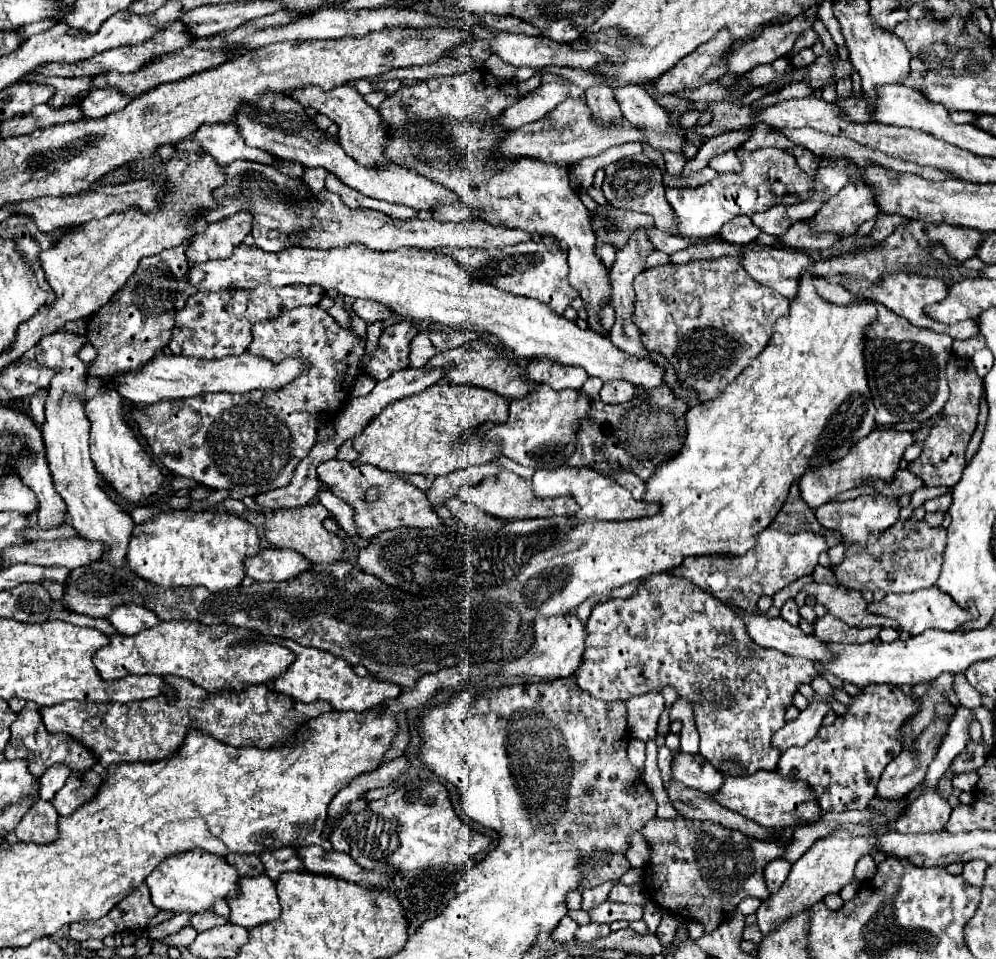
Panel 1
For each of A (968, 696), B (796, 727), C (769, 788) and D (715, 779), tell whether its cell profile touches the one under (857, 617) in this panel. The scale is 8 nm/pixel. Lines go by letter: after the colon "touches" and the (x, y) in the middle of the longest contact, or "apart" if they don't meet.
A: apart
B: apart
C: apart
D: apart

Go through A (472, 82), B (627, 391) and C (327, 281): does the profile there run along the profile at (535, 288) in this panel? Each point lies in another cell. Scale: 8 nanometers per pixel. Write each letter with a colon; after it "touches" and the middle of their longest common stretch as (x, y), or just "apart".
A: touches (568, 275)
B: apart
C: touches (494, 285)

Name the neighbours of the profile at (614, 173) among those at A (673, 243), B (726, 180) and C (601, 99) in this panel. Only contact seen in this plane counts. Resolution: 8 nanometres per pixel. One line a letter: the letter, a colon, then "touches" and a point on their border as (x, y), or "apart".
A: touches (664, 231)
B: touches (672, 208)
C: apart

